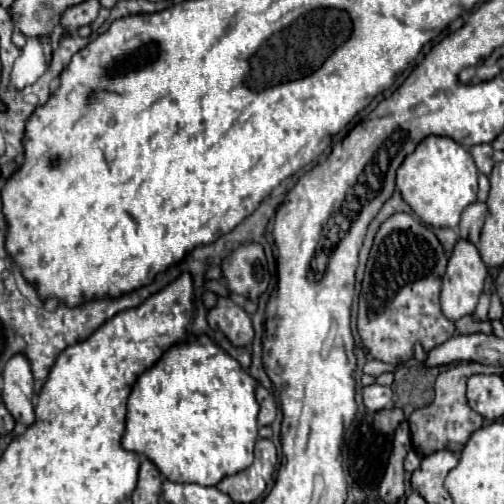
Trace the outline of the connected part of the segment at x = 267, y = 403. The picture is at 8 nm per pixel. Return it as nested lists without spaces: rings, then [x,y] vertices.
[[[257,386],[255,394],[257,394],[257,402],[259,402],[259,406],[261,406],[259,426],[269,426],[277,416],[277,403],[275,398],[271,396],[263,386]]]

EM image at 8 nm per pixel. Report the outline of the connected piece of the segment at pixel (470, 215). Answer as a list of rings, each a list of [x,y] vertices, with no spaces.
[[[473,202],[471,206],[467,206],[467,210],[463,210],[463,214],[461,214],[459,238],[467,240],[471,244],[477,244],[485,216],[487,216],[487,206],[483,202]]]

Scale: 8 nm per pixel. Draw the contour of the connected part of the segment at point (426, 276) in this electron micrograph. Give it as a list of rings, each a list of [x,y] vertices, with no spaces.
[[[393,214],[387,218],[373,242],[367,262],[363,288],[359,296],[357,330],[367,354],[373,360],[399,364],[413,358],[413,346],[419,338],[433,338],[433,348],[455,336],[451,320],[443,318],[439,308],[441,274],[445,274],[447,256],[437,236],[411,214]]]

